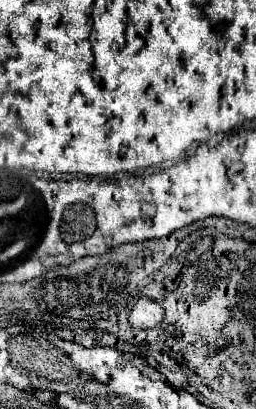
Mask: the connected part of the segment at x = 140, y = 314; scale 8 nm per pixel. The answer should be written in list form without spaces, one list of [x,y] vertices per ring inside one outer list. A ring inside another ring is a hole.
[[[138,299],[138,303],[134,305],[134,309],[132,309],[130,317],[128,317],[130,325],[134,325],[138,329],[154,327],[162,319],[164,319],[164,309],[154,299]]]

